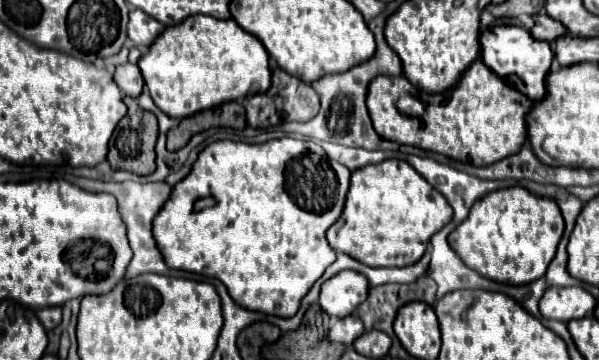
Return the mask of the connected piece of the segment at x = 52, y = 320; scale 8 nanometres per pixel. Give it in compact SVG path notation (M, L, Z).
M59 306L41 308L41 310L37 310L37 318L41 320L41 324L43 324L45 330L53 330L61 322L61 308Z

